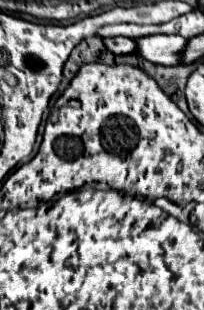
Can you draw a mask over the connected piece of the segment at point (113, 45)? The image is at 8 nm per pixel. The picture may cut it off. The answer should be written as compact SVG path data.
M112 37L112 39L102 39L104 47L108 51L112 51L114 55L126 55L126 53L134 53L136 51L136 43L134 39L128 37Z

